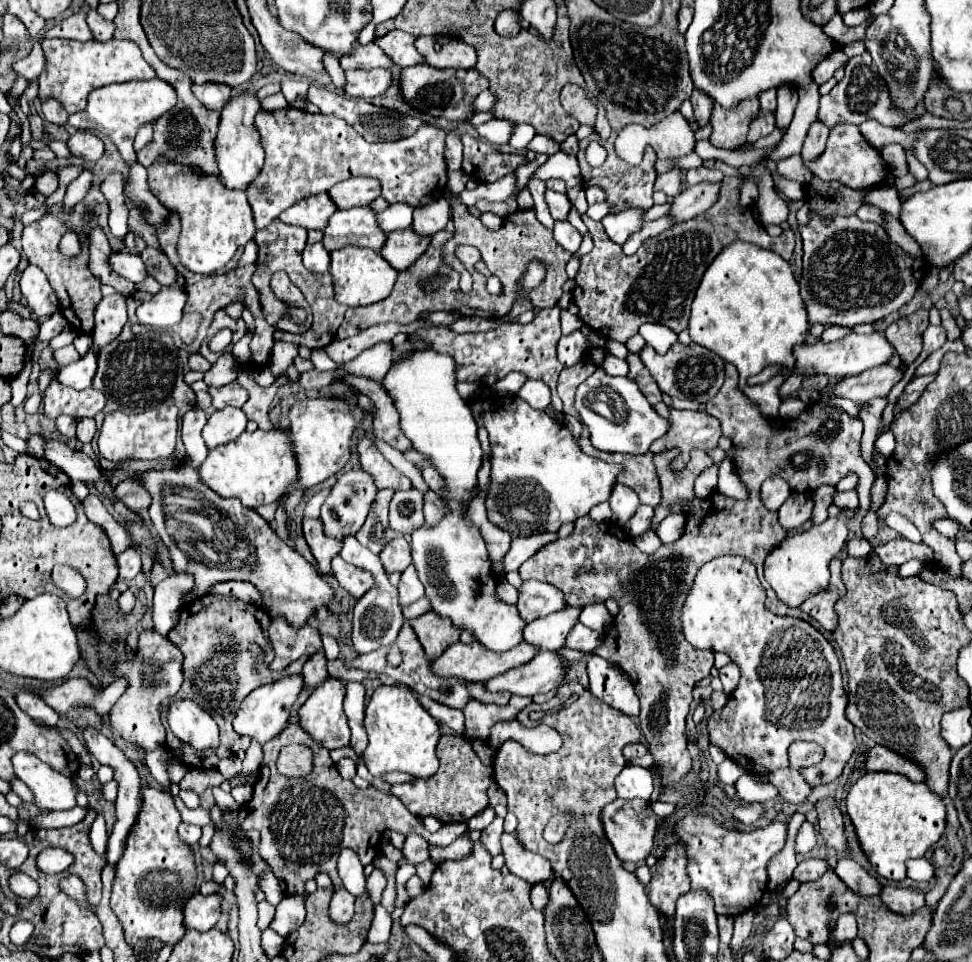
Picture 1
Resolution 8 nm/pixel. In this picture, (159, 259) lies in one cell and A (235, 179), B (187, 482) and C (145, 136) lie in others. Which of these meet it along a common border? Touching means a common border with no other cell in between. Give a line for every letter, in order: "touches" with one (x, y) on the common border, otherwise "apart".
A: apart
B: apart
C: apart

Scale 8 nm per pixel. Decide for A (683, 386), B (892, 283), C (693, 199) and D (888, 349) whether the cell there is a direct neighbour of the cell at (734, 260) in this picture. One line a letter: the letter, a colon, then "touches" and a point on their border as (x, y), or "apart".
A: touches (711, 350)
B: touches (804, 302)
C: apart
D: touches (794, 355)

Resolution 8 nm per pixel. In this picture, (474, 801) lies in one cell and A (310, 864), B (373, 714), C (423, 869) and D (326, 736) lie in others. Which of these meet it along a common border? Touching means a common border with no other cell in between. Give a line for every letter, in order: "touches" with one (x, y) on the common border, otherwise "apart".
A: touches (405, 805)
B: touches (438, 760)
C: apart
D: apart

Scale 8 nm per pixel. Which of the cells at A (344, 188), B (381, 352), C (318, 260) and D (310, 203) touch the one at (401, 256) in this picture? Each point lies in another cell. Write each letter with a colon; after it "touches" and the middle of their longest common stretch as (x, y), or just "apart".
A: apart
B: apart
C: apart
D: apart

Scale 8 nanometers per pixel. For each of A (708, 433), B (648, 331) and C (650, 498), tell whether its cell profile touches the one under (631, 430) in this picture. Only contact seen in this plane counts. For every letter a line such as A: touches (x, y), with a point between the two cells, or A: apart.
A: touches (662, 436)
B: apart
C: touches (608, 451)

